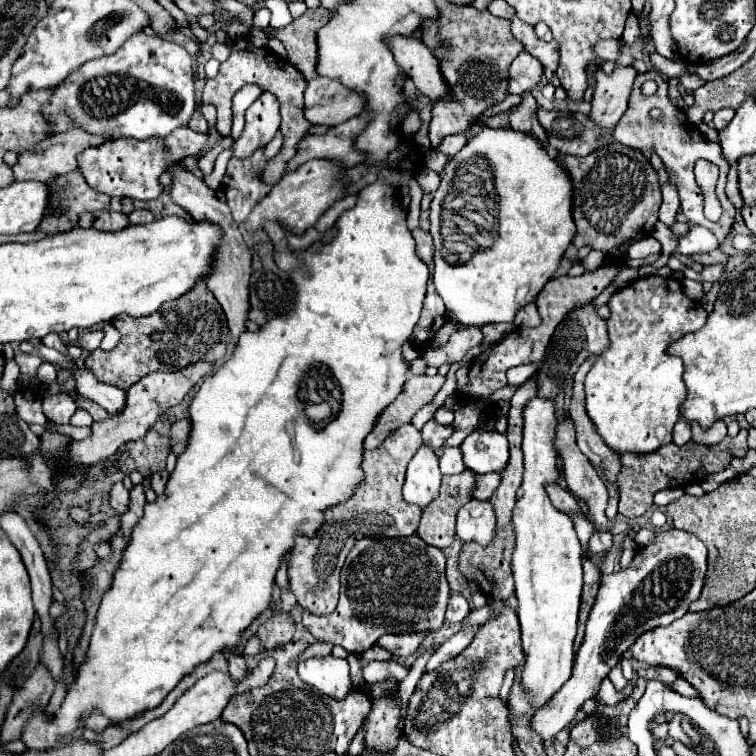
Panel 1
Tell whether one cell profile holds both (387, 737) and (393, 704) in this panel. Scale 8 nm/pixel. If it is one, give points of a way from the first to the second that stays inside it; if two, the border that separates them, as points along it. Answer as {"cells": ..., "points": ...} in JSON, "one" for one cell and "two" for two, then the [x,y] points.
{"cells":"one","points":[[390,720]]}

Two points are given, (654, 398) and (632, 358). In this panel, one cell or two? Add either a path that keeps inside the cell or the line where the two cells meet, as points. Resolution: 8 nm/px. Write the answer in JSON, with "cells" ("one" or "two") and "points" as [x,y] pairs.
{"cells":"one","points":[[646,377]]}

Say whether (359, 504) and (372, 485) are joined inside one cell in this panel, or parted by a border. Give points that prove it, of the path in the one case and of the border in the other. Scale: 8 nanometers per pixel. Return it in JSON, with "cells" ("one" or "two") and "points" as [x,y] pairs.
{"cells":"one","points":[[368,498]]}

